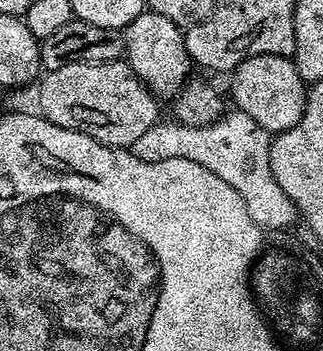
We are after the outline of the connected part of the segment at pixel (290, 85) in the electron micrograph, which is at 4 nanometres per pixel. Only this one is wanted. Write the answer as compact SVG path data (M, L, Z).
M255 55L251 59L239 63L237 68L232 70L232 77L233 101L237 104L234 106L240 112L251 115L251 119L255 119L255 123L259 123L259 127L266 129L270 135L287 131L291 127L295 127L295 123L299 123L305 110L307 83L299 75L299 71L294 67L290 58L276 57L275 55Z

